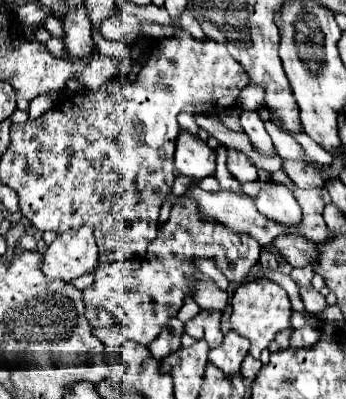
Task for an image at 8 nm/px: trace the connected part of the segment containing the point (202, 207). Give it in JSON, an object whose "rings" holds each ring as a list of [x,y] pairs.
{"rings":[[[191,187],[187,191],[187,195],[191,195],[199,207],[199,217],[201,219],[211,219],[215,223],[223,223],[225,227],[231,227],[231,231],[239,231],[239,233],[247,233],[251,235],[261,247],[269,247],[271,241],[279,235],[278,223],[259,215],[259,211],[255,209],[255,201],[243,193],[233,193],[233,191],[219,191],[219,193],[209,193],[203,191],[201,187]]]}

